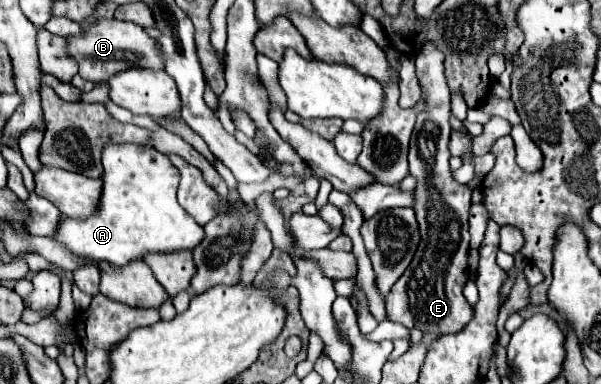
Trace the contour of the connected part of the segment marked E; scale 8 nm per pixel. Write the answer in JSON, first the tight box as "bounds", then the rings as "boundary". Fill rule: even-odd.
{"bounds":[387,41,473,333],"boundary":[[[425,41],[421,53],[415,57],[417,63],[417,77],[419,83],[423,83],[423,87],[427,89],[427,111],[419,115],[413,135],[411,135],[411,147],[409,147],[409,173],[417,179],[417,187],[415,187],[415,215],[417,215],[417,223],[419,223],[419,233],[421,233],[421,243],[419,249],[409,265],[409,269],[401,275],[401,279],[393,285],[391,293],[387,295],[387,319],[393,323],[401,323],[407,329],[421,329],[421,331],[437,331],[437,333],[453,333],[463,329],[471,317],[473,317],[473,309],[471,305],[465,301],[461,289],[467,283],[467,253],[470,250],[470,234],[469,229],[469,211],[471,207],[471,189],[467,185],[461,185],[453,179],[451,171],[449,171],[449,135],[451,135],[451,127],[449,127],[449,115],[451,115],[451,91],[445,83],[445,75],[443,75],[443,53],[437,49],[437,45],[433,41]]]}

